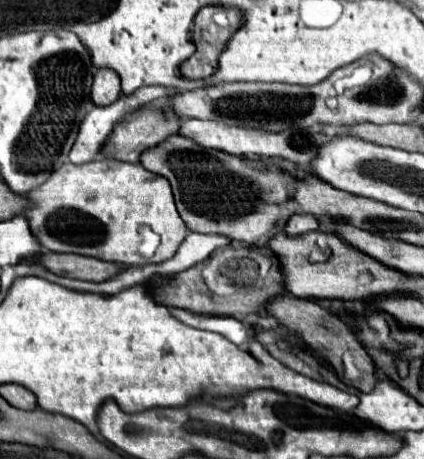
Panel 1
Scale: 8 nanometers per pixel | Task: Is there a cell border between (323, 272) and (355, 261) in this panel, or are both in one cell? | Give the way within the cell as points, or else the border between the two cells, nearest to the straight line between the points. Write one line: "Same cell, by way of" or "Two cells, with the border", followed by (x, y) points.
Same cell, by way of (334, 282)

